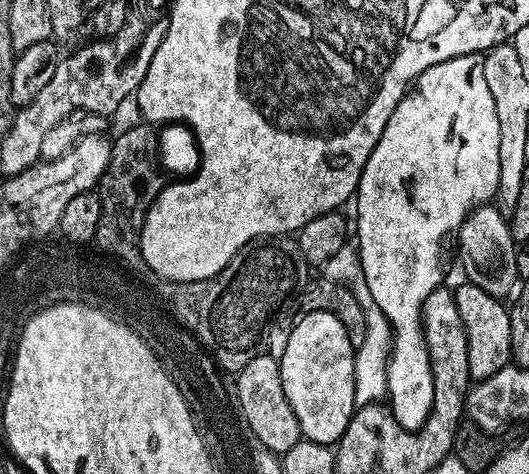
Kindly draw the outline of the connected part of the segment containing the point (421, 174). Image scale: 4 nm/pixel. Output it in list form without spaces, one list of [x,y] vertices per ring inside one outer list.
[[[480,55],[456,56],[450,60],[444,60],[433,64],[423,75],[418,76],[415,83],[402,95],[399,106],[387,118],[387,126],[375,146],[371,150],[369,160],[361,171],[361,183],[357,185],[355,201],[357,200],[357,212],[361,215],[361,225],[357,228],[355,243],[361,253],[361,265],[363,274],[367,278],[367,288],[371,290],[371,296],[375,298],[375,304],[383,310],[393,329],[393,350],[389,354],[389,369],[387,370],[387,402],[393,416],[401,426],[409,432],[417,432],[427,422],[431,414],[431,406],[435,398],[435,386],[433,385],[433,371],[429,361],[429,351],[425,341],[425,332],[421,328],[421,307],[431,294],[431,290],[442,287],[441,280],[441,247],[445,239],[458,233],[462,222],[469,213],[480,207],[488,205],[496,197],[499,186],[499,117],[495,114],[495,101],[491,98],[491,89],[487,87],[487,77],[483,74],[483,59]]]

